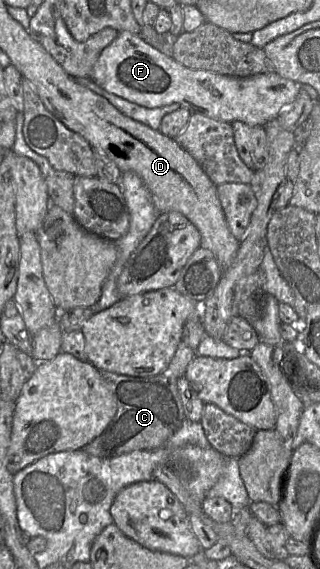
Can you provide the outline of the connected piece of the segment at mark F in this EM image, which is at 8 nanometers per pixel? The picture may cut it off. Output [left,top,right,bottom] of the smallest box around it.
[91,31,302,126]

